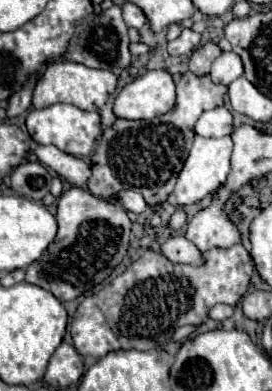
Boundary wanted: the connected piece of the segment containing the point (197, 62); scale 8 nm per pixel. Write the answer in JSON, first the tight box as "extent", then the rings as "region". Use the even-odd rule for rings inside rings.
{"extent":[189,43,221,75],"region":[[[205,43],[199,49],[193,51],[191,59],[189,59],[189,71],[195,75],[207,75],[213,61],[221,55],[221,49],[215,43]]]}

